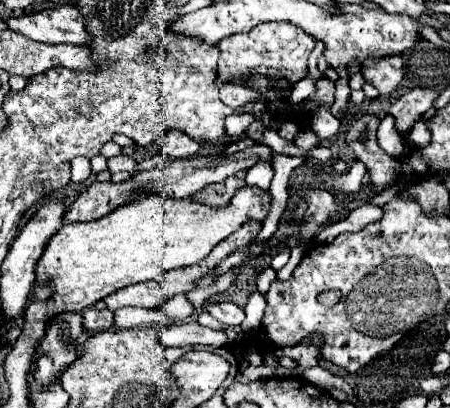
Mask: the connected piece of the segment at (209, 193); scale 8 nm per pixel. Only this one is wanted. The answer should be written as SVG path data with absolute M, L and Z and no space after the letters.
M235 176L231 178L225 178L223 182L217 182L217 184L209 184L205 186L203 190L191 194L189 198L191 200L199 200L207 206L227 206L233 198L233 194L245 186L245 180L239 180Z

